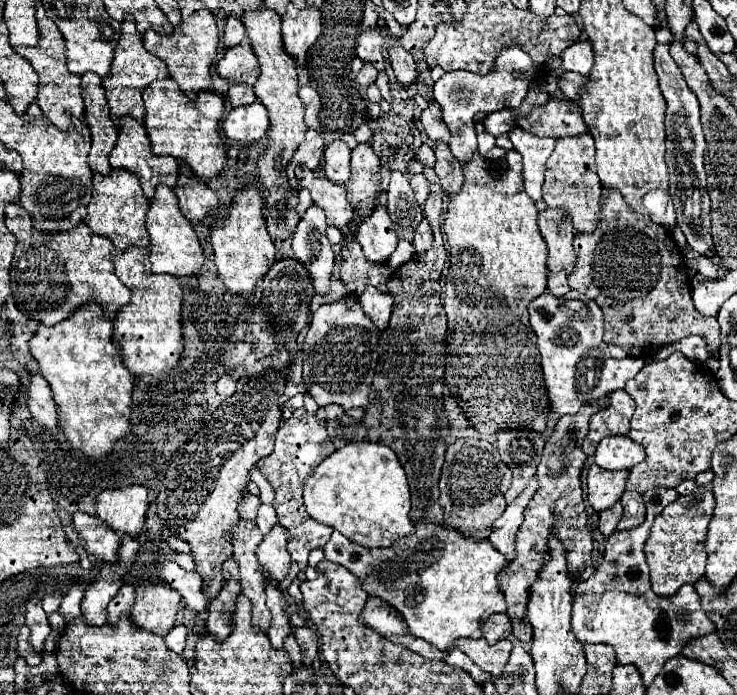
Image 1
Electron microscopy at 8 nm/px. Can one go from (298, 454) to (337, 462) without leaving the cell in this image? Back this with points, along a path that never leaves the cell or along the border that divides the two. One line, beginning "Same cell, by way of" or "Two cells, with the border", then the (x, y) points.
Two cells, with the border (335, 450), (306, 479), (303, 486), (303, 502), (308, 512)

